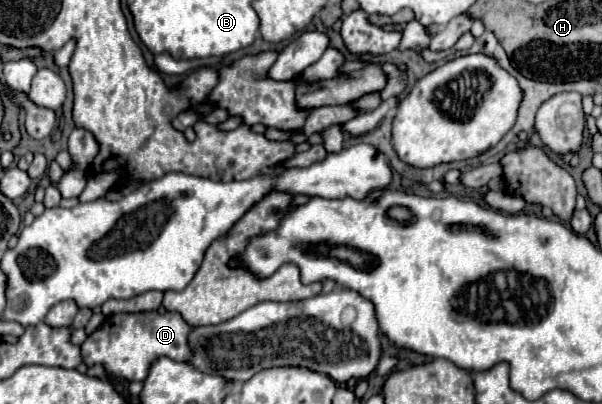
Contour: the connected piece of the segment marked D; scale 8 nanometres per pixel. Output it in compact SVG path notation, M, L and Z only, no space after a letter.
M118 313L104 319L104 323L82 343L82 357L86 365L102 363L114 377L128 381L144 381L152 361L170 357L174 361L188 361L188 329L194 329L180 317L180 313Z

